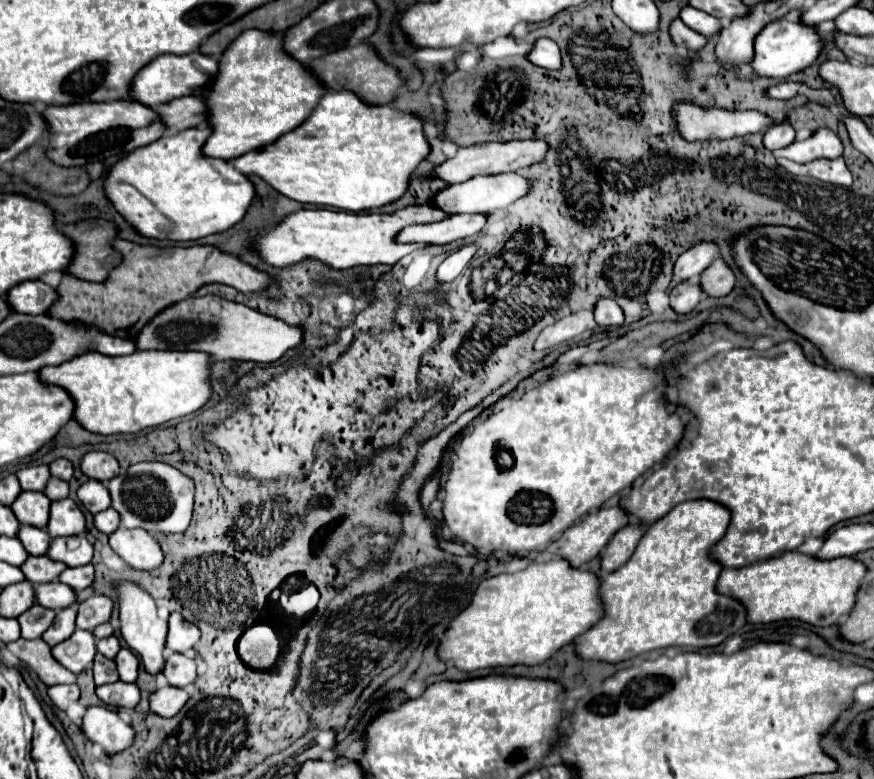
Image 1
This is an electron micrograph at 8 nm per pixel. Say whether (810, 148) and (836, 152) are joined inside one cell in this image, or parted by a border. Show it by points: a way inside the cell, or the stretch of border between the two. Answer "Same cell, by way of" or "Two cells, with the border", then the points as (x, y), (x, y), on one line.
Same cell, by way of (823, 141)

